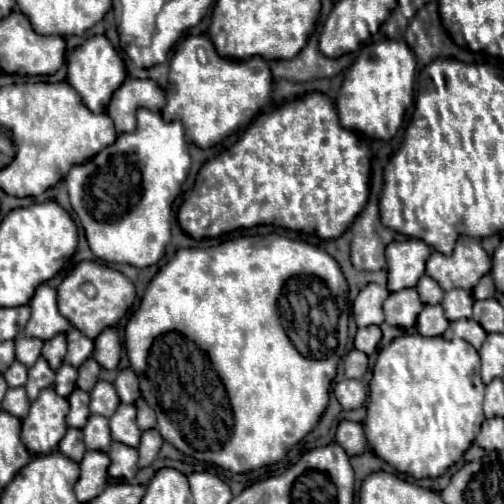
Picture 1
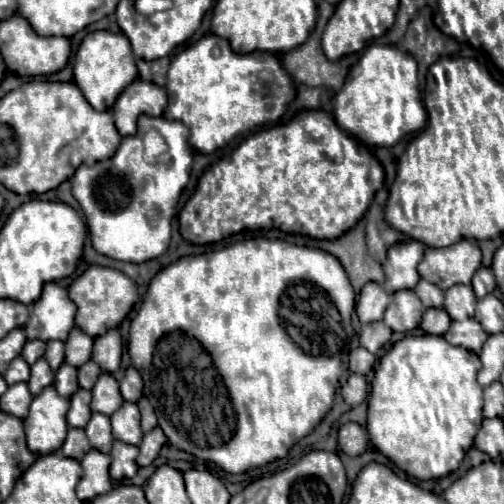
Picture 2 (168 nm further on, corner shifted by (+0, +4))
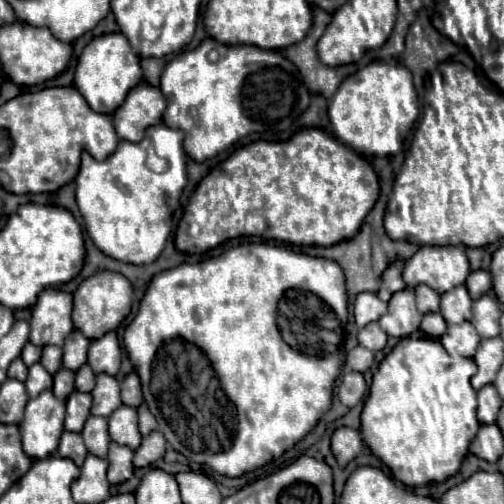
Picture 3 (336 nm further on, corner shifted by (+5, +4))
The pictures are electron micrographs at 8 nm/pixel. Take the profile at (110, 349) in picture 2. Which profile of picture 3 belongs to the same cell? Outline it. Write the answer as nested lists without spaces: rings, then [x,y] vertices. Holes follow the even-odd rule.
[[[109,332],[103,338],[91,342],[87,364],[93,368],[95,374],[99,372],[105,372],[111,376],[117,374],[121,366],[121,350],[119,350],[119,340],[115,332]]]

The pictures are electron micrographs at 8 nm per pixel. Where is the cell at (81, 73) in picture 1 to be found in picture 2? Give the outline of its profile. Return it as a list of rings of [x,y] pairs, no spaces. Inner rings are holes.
[[[106,30],[90,32],[74,58],[74,82],[82,90],[84,98],[94,106],[96,110],[110,110],[118,98],[118,94],[138,78],[136,58],[130,48],[130,40],[124,34],[112,34]]]

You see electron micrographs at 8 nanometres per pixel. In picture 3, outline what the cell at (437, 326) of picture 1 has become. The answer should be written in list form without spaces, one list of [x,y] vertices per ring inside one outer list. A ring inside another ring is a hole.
[[[439,312],[425,314],[425,316],[423,316],[421,330],[423,330],[427,336],[431,336],[431,338],[439,338],[441,334],[445,334],[445,328],[447,328],[447,322],[445,322],[445,318],[443,318]]]

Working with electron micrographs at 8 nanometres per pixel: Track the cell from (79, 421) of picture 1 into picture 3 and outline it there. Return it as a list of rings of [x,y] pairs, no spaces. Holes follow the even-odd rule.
[[[73,392],[67,398],[67,416],[65,416],[65,430],[81,432],[81,426],[89,418],[91,410],[91,394],[85,392]]]

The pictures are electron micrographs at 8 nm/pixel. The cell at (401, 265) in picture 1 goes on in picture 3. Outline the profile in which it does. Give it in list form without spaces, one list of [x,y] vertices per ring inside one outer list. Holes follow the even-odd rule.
[[[395,260],[395,262],[391,262],[391,264],[387,266],[387,270],[381,274],[381,286],[379,286],[379,292],[377,292],[377,296],[379,296],[381,300],[387,302],[395,292],[407,288],[407,284],[403,282],[403,276],[401,276],[403,266],[405,266],[405,260]]]

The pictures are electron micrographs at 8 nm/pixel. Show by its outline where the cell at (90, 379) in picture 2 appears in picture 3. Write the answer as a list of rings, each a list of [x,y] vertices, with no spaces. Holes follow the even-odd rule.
[[[89,364],[81,366],[81,370],[77,370],[77,376],[75,376],[75,388],[79,392],[91,392],[95,386],[95,372],[91,370]]]

